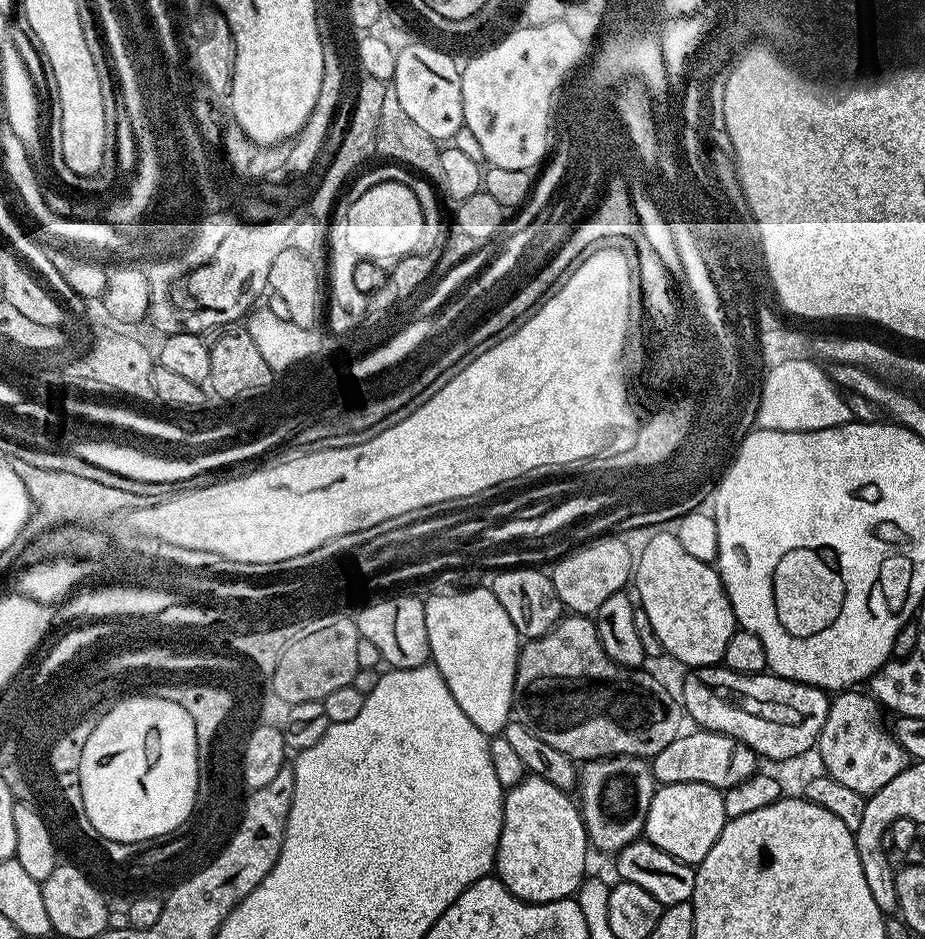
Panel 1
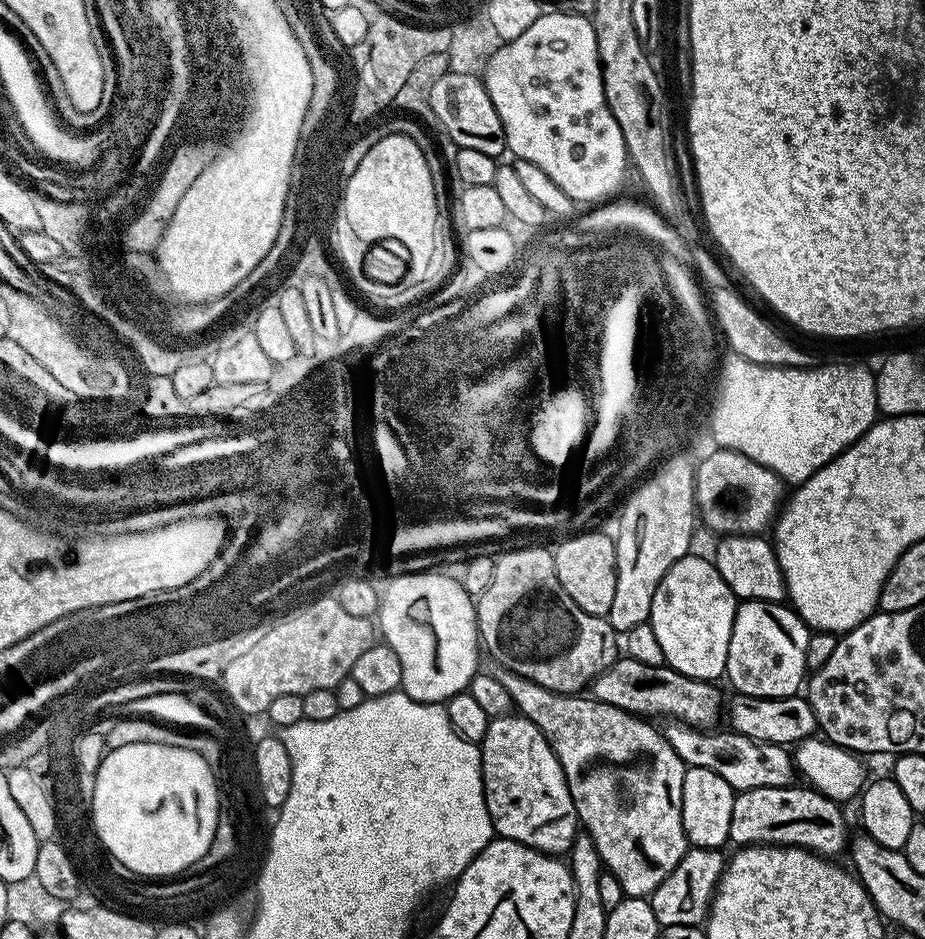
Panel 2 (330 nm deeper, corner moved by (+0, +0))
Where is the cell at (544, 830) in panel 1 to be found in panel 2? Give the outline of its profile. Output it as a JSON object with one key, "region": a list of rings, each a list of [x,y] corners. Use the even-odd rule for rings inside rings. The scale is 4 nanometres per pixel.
{"region":[[[519,714],[498,716],[489,719],[486,738],[480,741],[478,747],[482,762],[486,810],[492,819],[493,833],[499,839],[513,840],[522,846],[545,852],[548,856],[560,858],[567,854],[578,835],[576,811],[570,798],[568,783],[562,774],[562,766],[542,730],[538,730],[534,722]]]}

